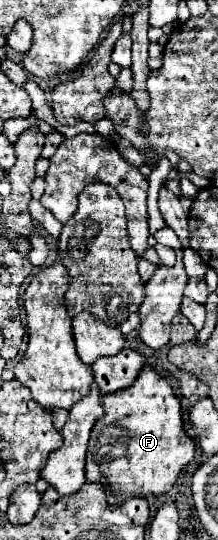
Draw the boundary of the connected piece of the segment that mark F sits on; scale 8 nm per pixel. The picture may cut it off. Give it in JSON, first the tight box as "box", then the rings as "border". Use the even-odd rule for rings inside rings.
{"box":[85,366,195,506],"border":[[[145,366],[131,388],[103,396],[103,404],[105,404],[105,416],[95,422],[89,438],[87,464],[85,464],[87,482],[89,484],[99,482],[107,486],[107,490],[113,496],[107,498],[107,504],[111,506],[119,506],[133,496],[147,498],[147,496],[163,496],[165,492],[169,492],[177,482],[179,472],[191,462],[195,454],[195,442],[185,434],[181,404],[179,398],[173,394],[169,382],[163,380],[155,370]]]}

